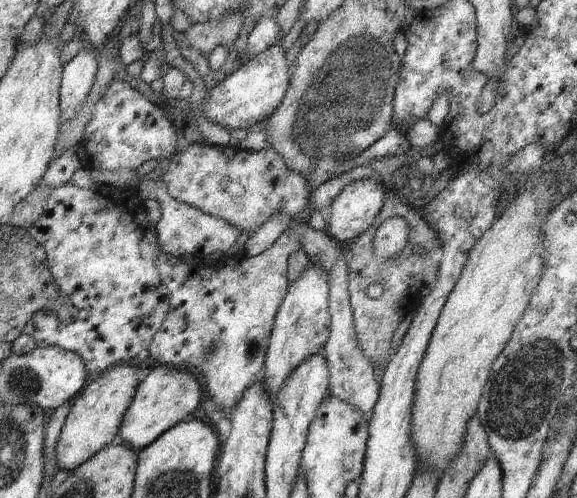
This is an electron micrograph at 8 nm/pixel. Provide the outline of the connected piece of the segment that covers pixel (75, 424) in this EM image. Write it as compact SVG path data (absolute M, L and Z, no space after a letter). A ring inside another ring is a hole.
M143 358L136 362L118 364L108 368L95 381L89 385L86 384L78 398L72 400L69 414L55 443L57 471L64 470L69 473L70 470L88 461L108 444L117 442L124 412L131 404L137 385L142 381L149 365ZM138 363L143 364L142 367L138 367Z

